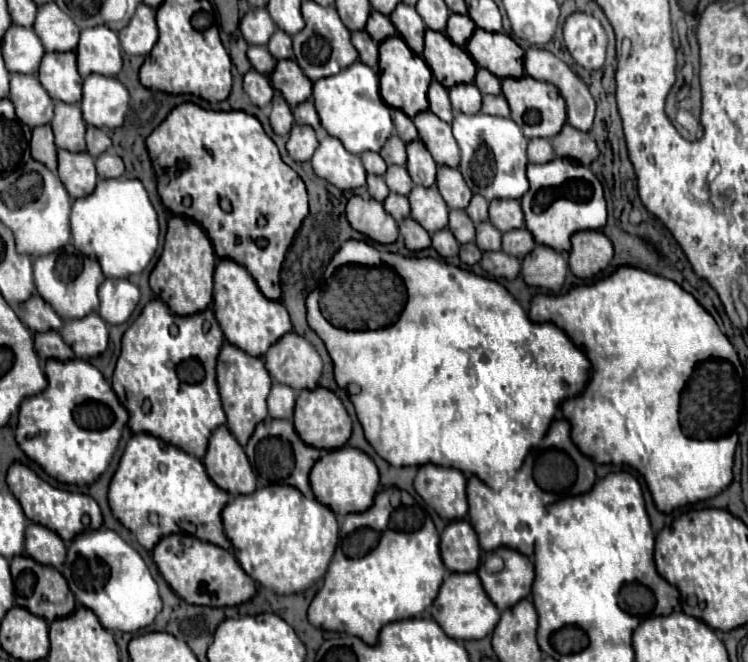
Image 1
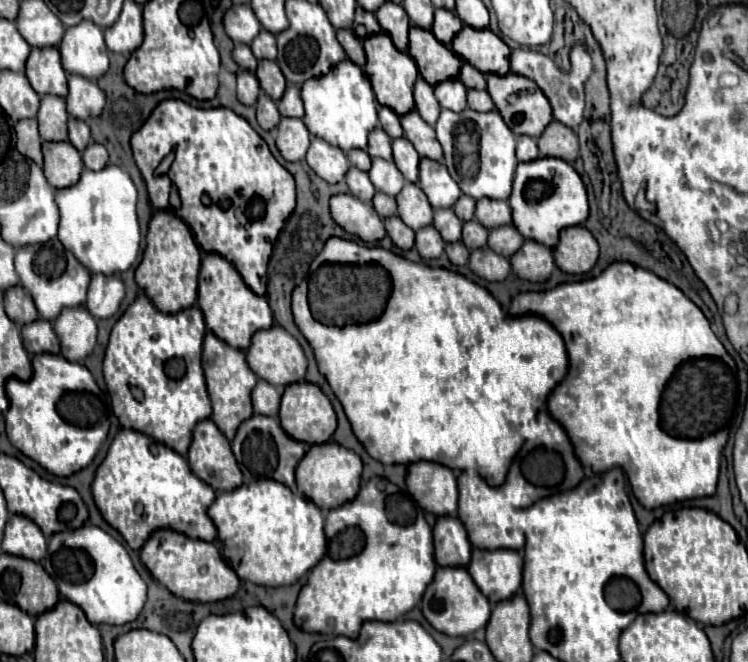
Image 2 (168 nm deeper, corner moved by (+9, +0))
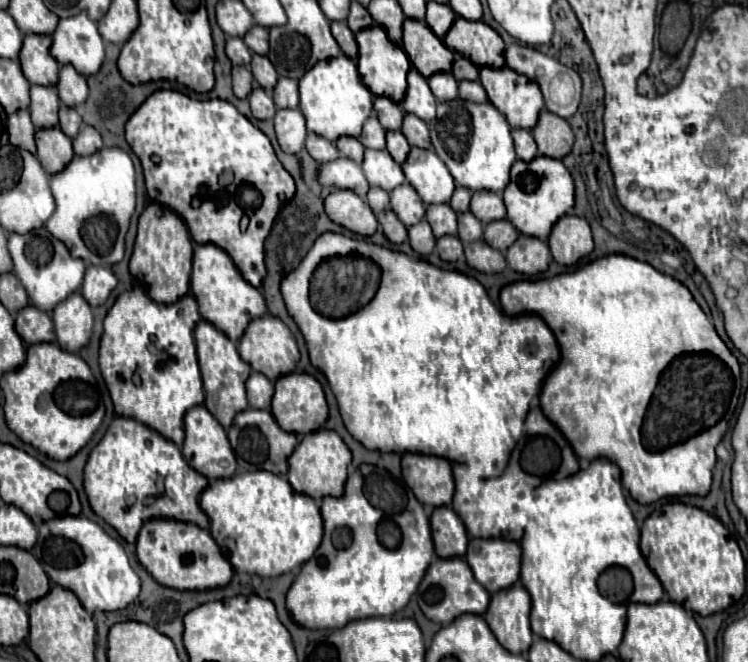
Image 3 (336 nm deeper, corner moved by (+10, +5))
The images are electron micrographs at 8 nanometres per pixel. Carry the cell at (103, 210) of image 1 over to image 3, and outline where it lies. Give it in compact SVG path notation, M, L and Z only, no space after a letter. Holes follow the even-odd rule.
M103 147L101 151L87 155L87 157L77 155L61 173L53 175L51 191L53 191L57 209L45 225L49 229L49 233L53 237L61 239L69 247L73 257L79 257L85 263L91 263L91 265L119 263L125 255L125 233L129 227L129 219L135 211L135 171L133 171L131 157L117 147L115 149ZM97 215L109 215L109 217L117 219L117 227L119 227L117 241L113 245L113 251L107 257L99 257L97 253L93 253L81 237L81 229L83 229L85 221L89 217L97 217Z

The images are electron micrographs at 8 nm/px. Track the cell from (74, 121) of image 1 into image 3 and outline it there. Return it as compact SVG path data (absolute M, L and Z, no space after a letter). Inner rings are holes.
M31 87L31 119L37 129L49 129L59 125L59 95L55 87Z

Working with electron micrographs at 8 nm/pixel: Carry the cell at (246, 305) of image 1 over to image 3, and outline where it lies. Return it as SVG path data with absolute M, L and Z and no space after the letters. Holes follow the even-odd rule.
M197 245L193 253L193 273L191 273L191 293L197 299L199 313L205 321L213 323L219 331L229 335L229 339L239 341L245 327L251 319L257 319L267 313L265 299L259 289L249 285L229 259L225 251L221 251L217 245Z

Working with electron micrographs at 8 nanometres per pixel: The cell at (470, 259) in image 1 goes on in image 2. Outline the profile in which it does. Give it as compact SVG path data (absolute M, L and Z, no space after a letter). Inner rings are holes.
M454 242L454 244L446 244L446 254L448 254L448 260L454 264L454 266L462 266L468 262L468 248L462 244L462 242Z

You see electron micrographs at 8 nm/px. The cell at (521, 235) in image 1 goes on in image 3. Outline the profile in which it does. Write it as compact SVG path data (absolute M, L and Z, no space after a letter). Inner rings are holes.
M501 219L501 221L493 221L485 227L485 235L483 239L497 251L505 253L519 237L519 231L513 227L513 223L509 223L509 219Z

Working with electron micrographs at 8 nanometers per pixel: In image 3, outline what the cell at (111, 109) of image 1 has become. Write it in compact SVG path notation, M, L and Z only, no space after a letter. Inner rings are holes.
M63 65L61 73L59 73L57 91L59 91L61 103L65 103L67 107L77 107L87 101L87 95L89 95L87 79L83 75L77 75L77 71L73 71L73 67Z

